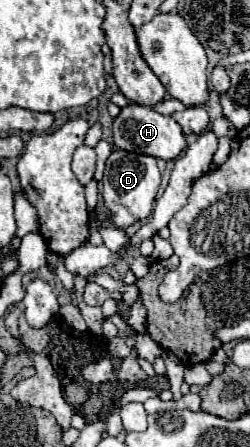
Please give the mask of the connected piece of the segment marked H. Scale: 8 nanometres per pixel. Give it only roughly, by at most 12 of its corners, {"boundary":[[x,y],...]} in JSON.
{"boundary":[[128,104],[114,120],[126,152],[176,160],[186,138],[172,116]]}

